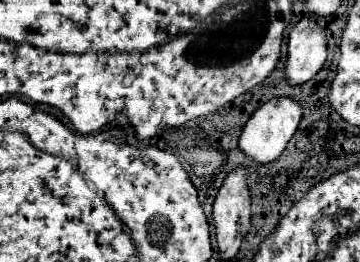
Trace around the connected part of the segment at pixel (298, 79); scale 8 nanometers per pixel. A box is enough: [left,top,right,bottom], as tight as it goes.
[285,17,327,85]

